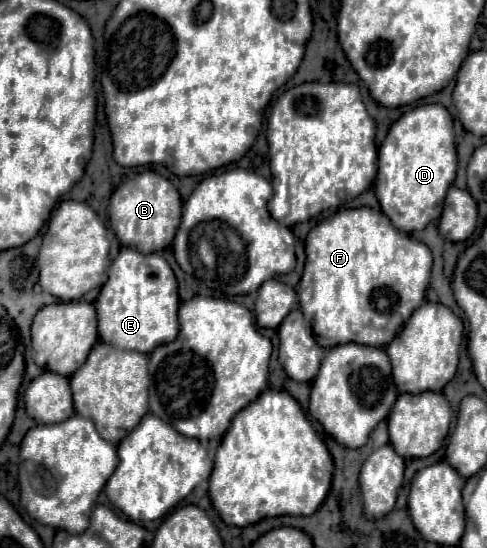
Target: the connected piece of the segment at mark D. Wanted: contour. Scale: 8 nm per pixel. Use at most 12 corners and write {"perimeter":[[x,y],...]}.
{"perimeter":[[403,114],[379,148],[375,192],[401,232],[439,220],[455,180],[453,118]]}

